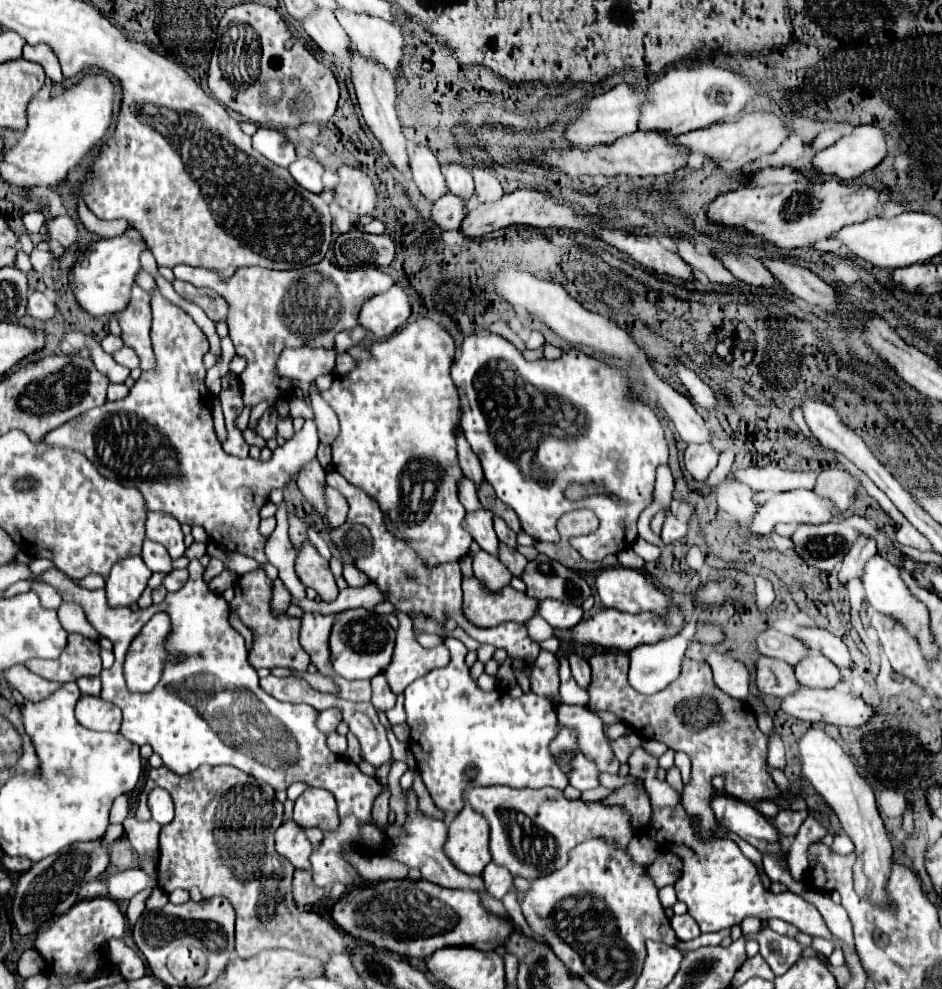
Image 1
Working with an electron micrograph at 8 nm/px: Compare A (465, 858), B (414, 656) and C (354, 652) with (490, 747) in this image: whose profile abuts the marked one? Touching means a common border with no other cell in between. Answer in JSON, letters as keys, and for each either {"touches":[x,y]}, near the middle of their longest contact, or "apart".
{"A":{"touches":[459,811]},"B":{"touches":[433,669]},"C":"apart"}

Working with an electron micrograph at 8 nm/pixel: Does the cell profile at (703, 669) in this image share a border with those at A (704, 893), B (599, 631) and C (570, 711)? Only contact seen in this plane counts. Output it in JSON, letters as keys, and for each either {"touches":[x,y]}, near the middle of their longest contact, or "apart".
{"A":{"touches":[696,824]},"B":{"touches":[618,650]},"C":{"touches":[590,710]}}

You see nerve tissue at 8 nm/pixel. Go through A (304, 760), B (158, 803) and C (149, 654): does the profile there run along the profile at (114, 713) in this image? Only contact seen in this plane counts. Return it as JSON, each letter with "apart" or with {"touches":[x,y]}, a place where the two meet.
{"A":{"touches":[117,706]},"B":"apart","C":"apart"}

